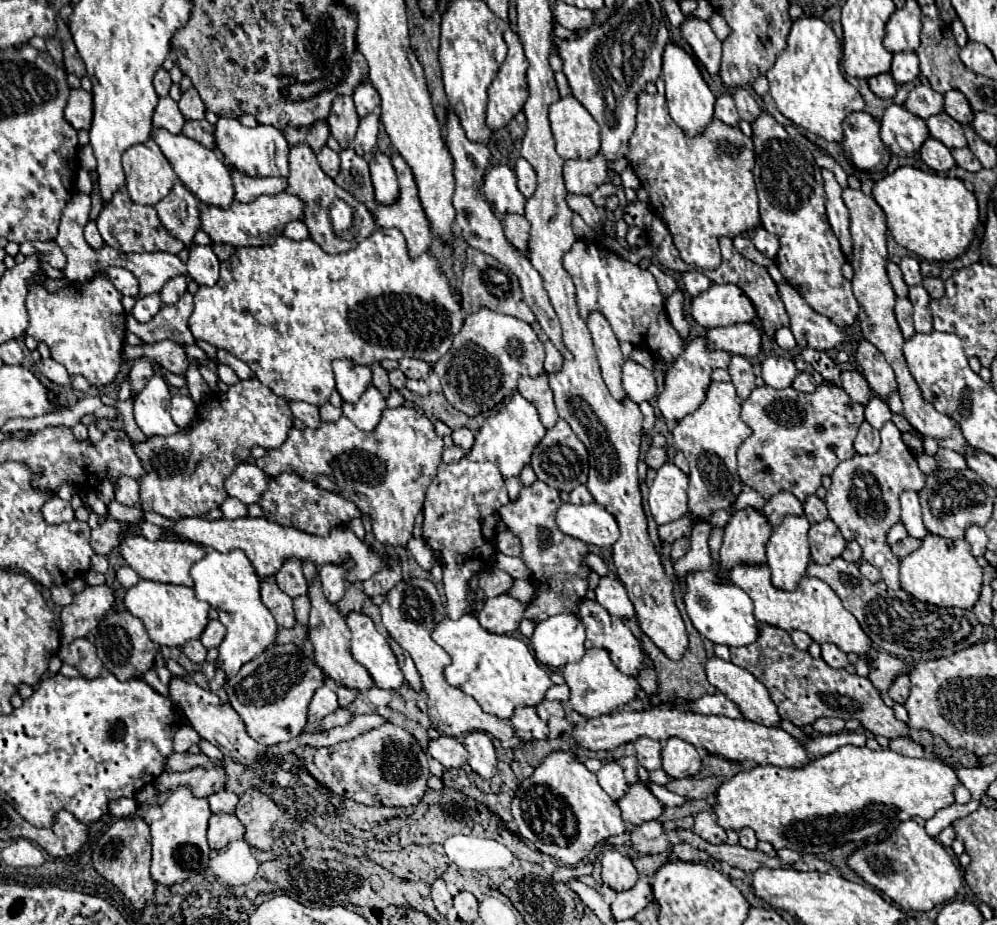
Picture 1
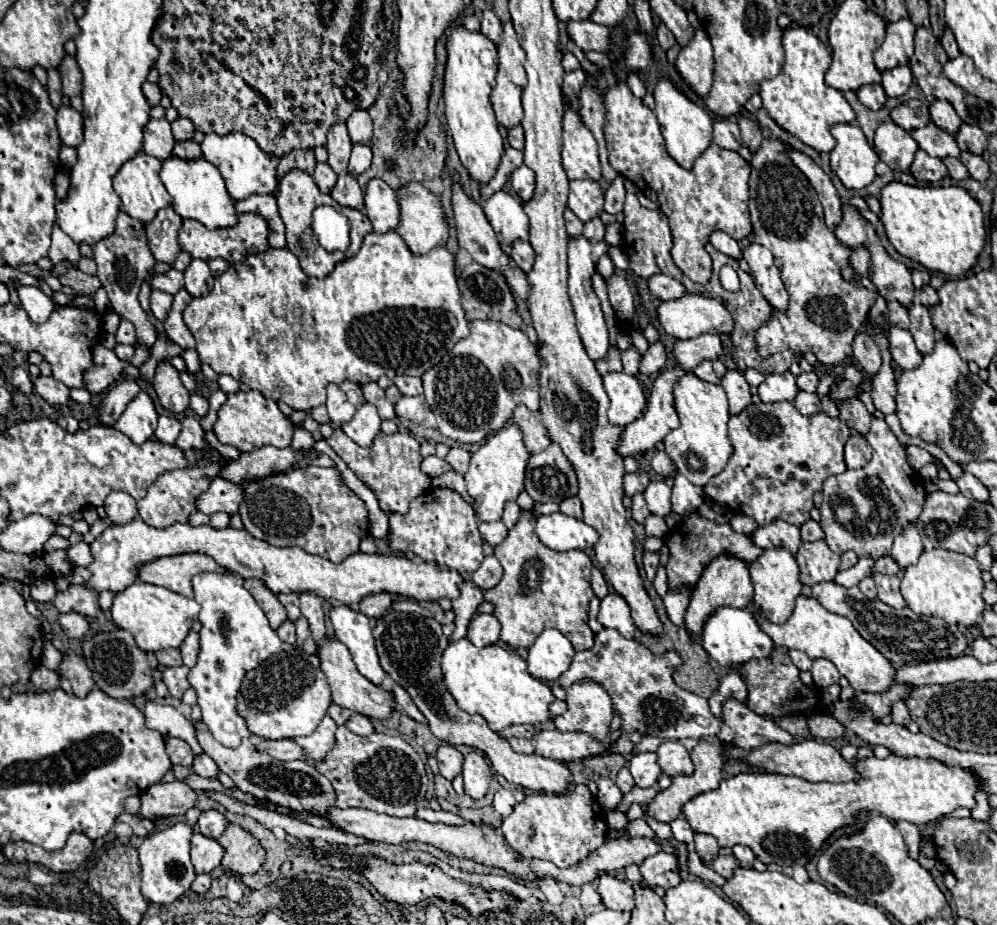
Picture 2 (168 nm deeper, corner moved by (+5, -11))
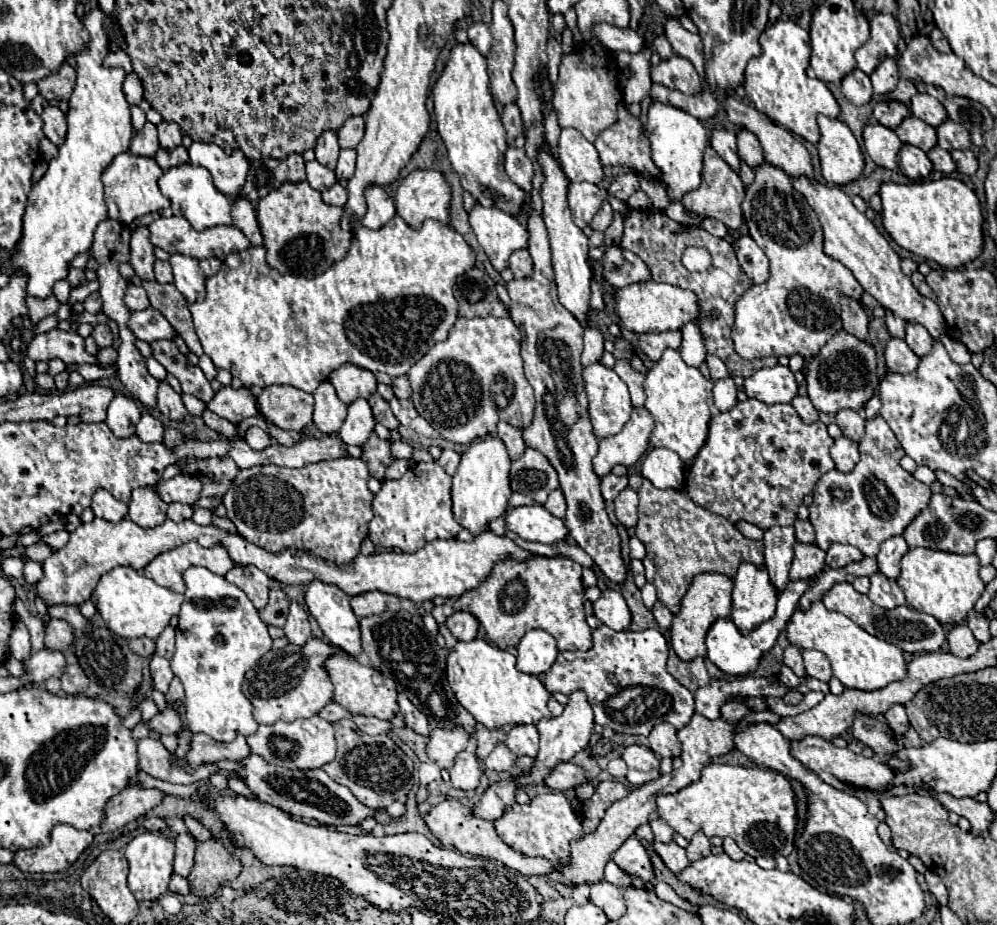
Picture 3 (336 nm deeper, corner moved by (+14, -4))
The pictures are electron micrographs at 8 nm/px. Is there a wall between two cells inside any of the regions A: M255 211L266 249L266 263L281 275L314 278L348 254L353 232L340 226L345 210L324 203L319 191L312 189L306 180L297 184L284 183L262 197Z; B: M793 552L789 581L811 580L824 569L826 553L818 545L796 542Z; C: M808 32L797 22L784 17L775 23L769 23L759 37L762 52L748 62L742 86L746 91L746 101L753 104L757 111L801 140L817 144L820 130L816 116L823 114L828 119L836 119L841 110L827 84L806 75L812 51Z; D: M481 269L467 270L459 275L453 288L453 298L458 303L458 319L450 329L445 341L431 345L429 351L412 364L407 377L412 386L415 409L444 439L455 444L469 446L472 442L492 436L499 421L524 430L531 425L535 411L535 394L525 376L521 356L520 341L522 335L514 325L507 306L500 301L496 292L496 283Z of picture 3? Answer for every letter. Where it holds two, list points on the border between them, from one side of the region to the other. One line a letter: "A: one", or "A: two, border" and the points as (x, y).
A: one
B: one
C: one
D: two, border (459, 316), (493, 315), (508, 318)

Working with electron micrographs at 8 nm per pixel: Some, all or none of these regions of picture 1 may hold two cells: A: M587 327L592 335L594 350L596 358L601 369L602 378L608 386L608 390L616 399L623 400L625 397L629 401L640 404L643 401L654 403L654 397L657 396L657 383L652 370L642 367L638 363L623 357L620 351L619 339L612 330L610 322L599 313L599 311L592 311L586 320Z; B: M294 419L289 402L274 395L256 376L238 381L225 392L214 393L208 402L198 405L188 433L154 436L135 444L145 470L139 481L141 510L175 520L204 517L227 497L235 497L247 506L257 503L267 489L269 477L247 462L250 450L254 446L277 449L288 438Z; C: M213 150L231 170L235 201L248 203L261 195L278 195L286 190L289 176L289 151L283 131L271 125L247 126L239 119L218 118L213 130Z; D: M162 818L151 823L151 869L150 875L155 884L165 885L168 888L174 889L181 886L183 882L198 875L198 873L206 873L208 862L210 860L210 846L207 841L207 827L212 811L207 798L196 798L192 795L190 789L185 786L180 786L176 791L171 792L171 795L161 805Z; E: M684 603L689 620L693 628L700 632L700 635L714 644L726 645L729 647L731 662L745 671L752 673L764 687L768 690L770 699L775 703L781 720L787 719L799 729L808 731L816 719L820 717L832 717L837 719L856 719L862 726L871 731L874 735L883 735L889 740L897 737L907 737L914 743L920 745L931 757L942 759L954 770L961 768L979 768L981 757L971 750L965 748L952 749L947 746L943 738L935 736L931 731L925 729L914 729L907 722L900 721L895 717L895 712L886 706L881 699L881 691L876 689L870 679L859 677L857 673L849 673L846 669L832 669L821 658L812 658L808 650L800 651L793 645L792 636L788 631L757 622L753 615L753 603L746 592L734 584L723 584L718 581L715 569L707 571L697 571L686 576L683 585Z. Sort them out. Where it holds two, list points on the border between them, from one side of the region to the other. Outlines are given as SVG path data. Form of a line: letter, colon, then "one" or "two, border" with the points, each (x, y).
A: two, border (624, 359), (620, 369), (620, 383), (626, 396)
B: two, border (246, 462), (240, 462), (223, 481), (223, 489), (228, 496)
C: two, border (231, 172), (238, 171), (253, 177), (279, 176), (286, 178)
D: one
E: two, border (760, 625), (758, 627), (758, 638), (753, 643), (729, 648)

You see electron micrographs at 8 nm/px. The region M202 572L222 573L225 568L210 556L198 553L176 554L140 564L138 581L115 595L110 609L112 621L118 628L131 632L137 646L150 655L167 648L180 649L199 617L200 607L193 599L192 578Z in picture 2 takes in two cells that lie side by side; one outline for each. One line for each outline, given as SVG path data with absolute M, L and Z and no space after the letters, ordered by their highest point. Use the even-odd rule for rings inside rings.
M176 554L140 564L137 578L138 581L172 590L185 598L193 598L192 578L202 572L222 573L225 568L205 554Z
M136 581L116 593L110 612L115 625L131 632L137 646L143 652L153 655L167 648L180 649L193 623L197 622L200 607L193 598L185 598L161 586Z

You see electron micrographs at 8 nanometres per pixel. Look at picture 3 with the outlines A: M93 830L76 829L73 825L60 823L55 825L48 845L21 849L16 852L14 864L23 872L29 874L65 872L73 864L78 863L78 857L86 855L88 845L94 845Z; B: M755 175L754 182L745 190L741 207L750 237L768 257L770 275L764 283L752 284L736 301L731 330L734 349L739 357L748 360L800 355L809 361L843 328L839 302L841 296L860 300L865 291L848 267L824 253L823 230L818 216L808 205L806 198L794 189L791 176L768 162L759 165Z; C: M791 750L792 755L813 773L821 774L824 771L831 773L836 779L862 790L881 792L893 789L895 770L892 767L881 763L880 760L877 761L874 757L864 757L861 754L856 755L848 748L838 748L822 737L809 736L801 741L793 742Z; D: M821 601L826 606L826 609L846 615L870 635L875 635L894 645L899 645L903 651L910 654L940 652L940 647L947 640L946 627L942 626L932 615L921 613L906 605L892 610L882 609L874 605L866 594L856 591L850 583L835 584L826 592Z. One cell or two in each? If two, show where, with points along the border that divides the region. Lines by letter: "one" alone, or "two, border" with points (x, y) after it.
A: one
B: one
C: one
D: one

